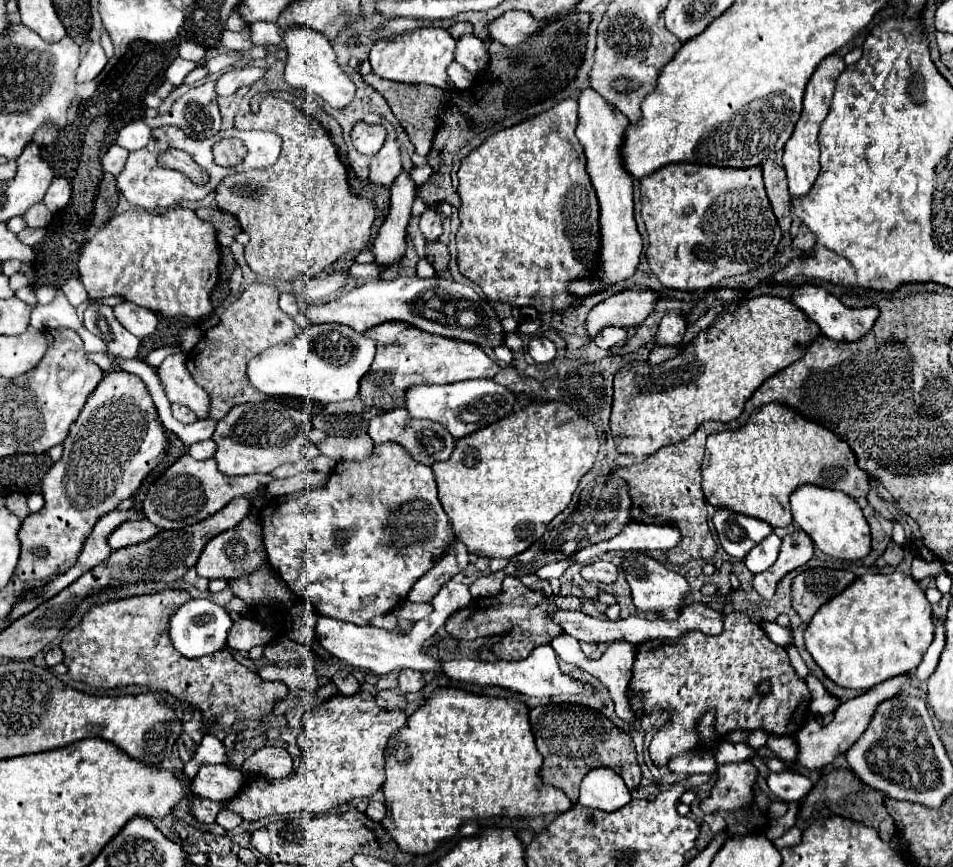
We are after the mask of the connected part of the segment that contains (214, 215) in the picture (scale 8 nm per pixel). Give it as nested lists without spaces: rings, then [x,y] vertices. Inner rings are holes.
[[[202,208],[202,210],[196,210],[196,214],[198,214],[198,218],[214,224],[214,228],[218,232],[218,242],[224,248],[230,248],[234,244],[236,236],[242,232],[238,220],[232,214],[224,212],[224,210],[218,210],[218,208]]]

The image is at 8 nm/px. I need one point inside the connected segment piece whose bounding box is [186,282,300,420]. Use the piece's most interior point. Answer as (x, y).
(254, 322)

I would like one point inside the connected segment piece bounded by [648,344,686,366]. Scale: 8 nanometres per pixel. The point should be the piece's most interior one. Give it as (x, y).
(658, 355)

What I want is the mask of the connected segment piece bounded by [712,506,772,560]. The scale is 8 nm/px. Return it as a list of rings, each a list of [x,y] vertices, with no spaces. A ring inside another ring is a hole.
[[[720,506],[714,516],[712,524],[718,532],[722,548],[732,556],[742,560],[762,538],[772,534],[772,526],[758,520],[738,514],[726,506]]]

